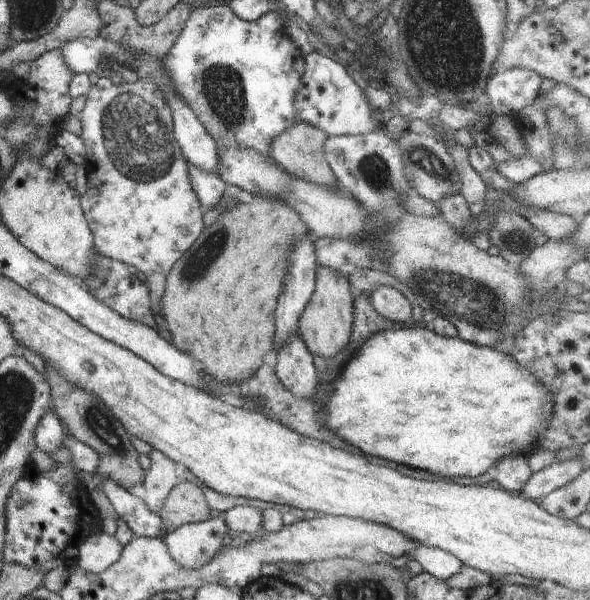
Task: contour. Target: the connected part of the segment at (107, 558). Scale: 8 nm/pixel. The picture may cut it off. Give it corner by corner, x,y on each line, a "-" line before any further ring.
105,532
91,535
78,550
76,569
80,568
87,575
97,576
120,559
122,550
123,546
115,536
110,537

